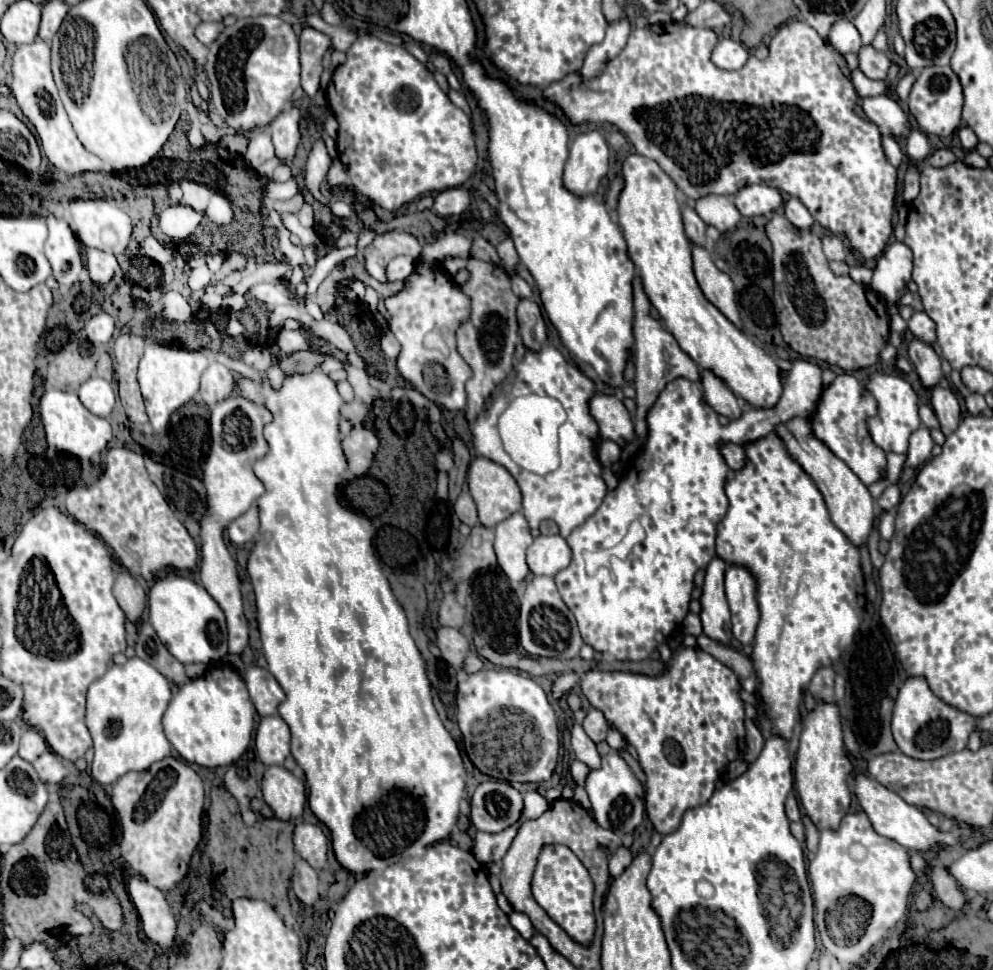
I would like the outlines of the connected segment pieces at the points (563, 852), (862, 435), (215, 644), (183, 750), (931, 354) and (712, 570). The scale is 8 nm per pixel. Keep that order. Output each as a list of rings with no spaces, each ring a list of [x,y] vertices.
[[[565,845],[543,847],[537,869],[533,875],[533,897],[545,909],[545,913],[579,945],[589,947],[595,935],[595,915],[593,915],[593,881],[589,871],[577,859],[577,855]]]
[[[837,375],[835,381],[827,387],[823,387],[823,393],[817,401],[817,407],[813,415],[809,417],[811,421],[811,431],[813,435],[823,441],[833,455],[837,455],[841,461],[847,463],[847,467],[865,483],[871,485],[879,479],[885,477],[887,471],[887,459],[885,451],[877,447],[869,435],[867,429],[867,419],[877,413],[877,401],[865,387],[853,377],[853,375]]]
[[[171,573],[153,583],[149,591],[149,621],[167,651],[183,665],[213,663],[227,655],[225,615],[215,599],[189,577]]]
[[[219,661],[205,675],[181,685],[163,715],[163,729],[175,751],[189,763],[223,767],[237,761],[249,747],[253,731],[253,703],[239,673]]]
[[[913,339],[909,343],[909,359],[911,359],[923,387],[933,389],[933,385],[937,385],[941,381],[941,377],[943,377],[941,361],[939,361],[937,353],[933,351],[933,347],[925,345],[919,339]]]
[[[715,557],[709,563],[705,571],[703,593],[699,597],[699,603],[701,603],[699,617],[701,617],[703,633],[721,645],[731,643],[731,615],[729,615],[725,591],[723,591],[725,567],[727,565],[719,557]]]

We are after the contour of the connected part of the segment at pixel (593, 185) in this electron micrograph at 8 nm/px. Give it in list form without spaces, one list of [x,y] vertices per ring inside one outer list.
[[[601,131],[577,135],[569,149],[563,183],[577,197],[595,195],[601,177],[609,171],[609,145]]]

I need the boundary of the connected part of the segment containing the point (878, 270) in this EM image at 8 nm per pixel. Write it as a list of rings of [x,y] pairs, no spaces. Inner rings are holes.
[[[893,241],[875,261],[869,289],[883,295],[887,301],[897,301],[899,291],[905,289],[905,285],[911,281],[911,269],[913,255],[909,247],[899,241]]]

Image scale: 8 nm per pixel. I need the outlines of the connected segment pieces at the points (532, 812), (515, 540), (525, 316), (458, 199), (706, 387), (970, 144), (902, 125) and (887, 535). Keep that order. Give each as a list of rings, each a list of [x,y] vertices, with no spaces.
[[[529,791],[523,795],[523,799],[525,799],[525,809],[523,809],[521,819],[535,819],[541,813],[545,813],[549,807],[549,803],[545,801],[545,797],[539,791]]]
[[[513,513],[509,519],[495,527],[495,555],[499,567],[505,571],[509,581],[521,583],[529,567],[525,563],[525,551],[533,543],[529,525],[521,513]]]
[[[521,299],[517,305],[517,321],[523,345],[531,351],[539,351],[547,339],[547,327],[539,305],[535,301]]]
[[[453,187],[437,193],[433,211],[439,217],[455,217],[461,215],[471,203],[471,189],[467,187]]]
[[[703,369],[701,371],[701,383],[699,385],[701,385],[701,391],[703,391],[705,403],[709,407],[713,407],[719,415],[725,415],[729,419],[741,417],[741,405],[739,405],[737,397],[725,385],[725,381],[719,379],[713,371]]]
[[[959,127],[959,139],[961,139],[961,145],[969,151],[975,149],[975,145],[977,145],[977,137],[969,127]]]
[[[877,95],[877,97],[865,97],[861,99],[863,111],[869,117],[869,121],[873,121],[881,135],[889,135],[889,137],[901,137],[905,133],[909,133],[909,121],[905,111],[899,107],[899,103],[887,95]]]
[[[881,511],[879,513],[879,535],[887,541],[893,537],[893,521],[895,521],[893,511]]]

